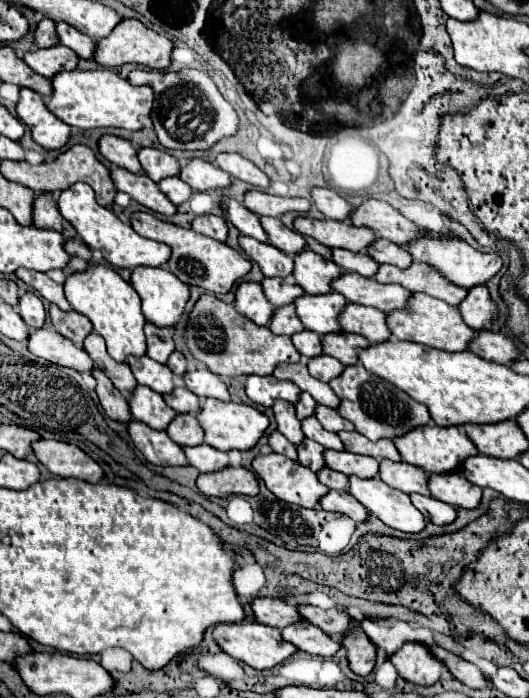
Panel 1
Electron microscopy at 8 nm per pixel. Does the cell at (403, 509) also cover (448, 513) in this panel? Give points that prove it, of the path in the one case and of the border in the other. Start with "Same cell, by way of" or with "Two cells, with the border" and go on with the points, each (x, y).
Two cells, with the border (410, 495), (411, 502), (427, 518), (428, 523)

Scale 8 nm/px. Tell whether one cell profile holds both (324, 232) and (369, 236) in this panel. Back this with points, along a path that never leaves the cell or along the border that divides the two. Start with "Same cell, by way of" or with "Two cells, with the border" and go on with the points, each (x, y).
Same cell, by way of (346, 236)

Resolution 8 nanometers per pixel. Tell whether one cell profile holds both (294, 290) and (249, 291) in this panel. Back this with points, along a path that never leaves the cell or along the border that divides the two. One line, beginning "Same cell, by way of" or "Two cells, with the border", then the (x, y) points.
Two cells, with the border (261, 283), (265, 296), (268, 298), (268, 301), (271, 302), (273, 306), (276, 306), (276, 308)

